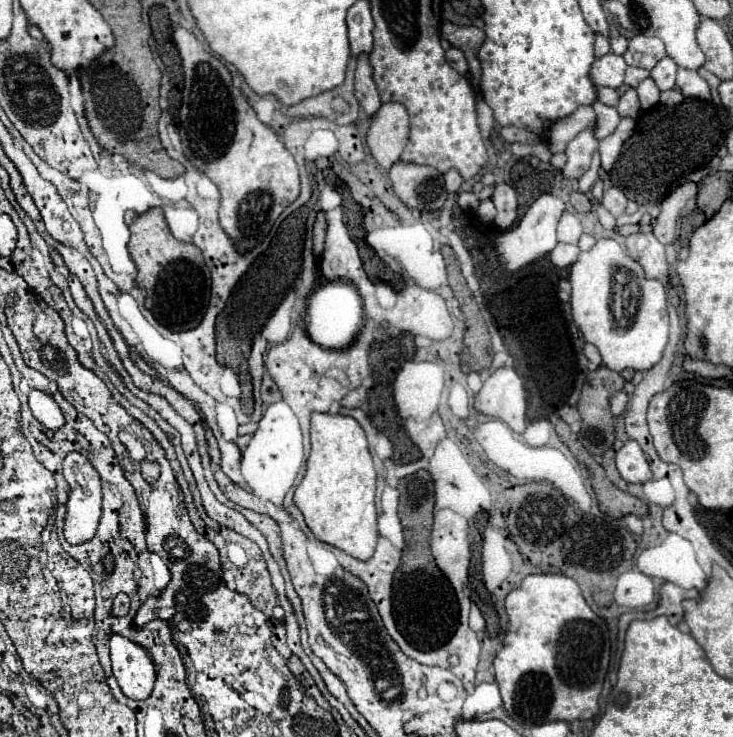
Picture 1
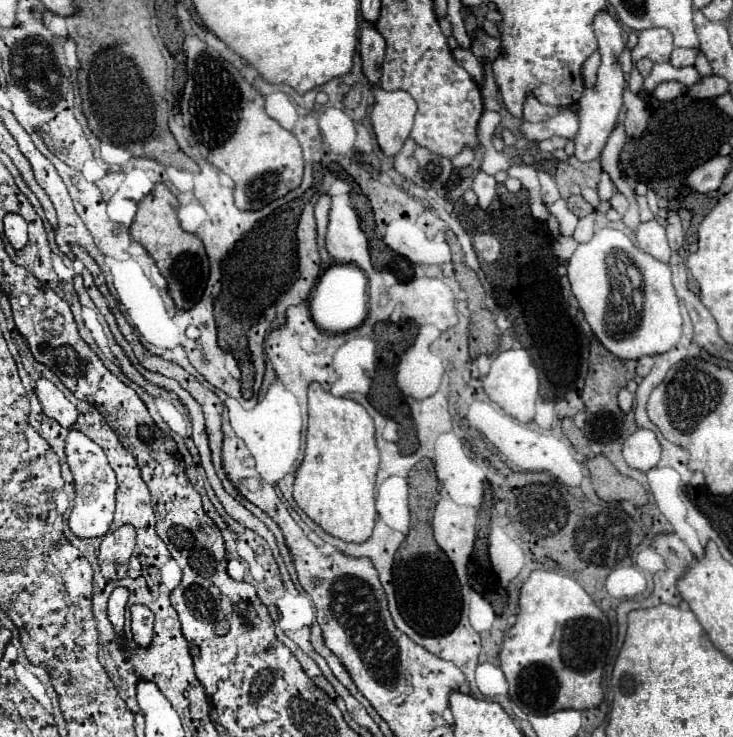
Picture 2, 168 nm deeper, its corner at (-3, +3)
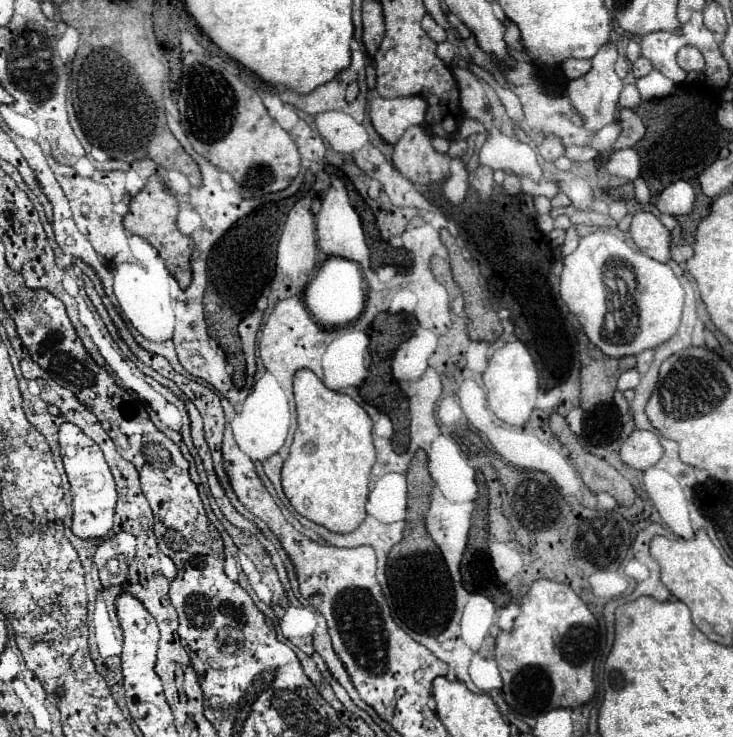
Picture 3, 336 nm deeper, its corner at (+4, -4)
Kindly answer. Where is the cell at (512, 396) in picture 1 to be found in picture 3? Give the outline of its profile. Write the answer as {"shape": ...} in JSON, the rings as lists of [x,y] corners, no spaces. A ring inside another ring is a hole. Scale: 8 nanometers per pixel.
{"shape":[[[510,341],[492,355],[484,371],[484,387],[488,393],[488,405],[498,419],[510,425],[524,425],[530,419],[538,395],[538,369],[522,341]]]}

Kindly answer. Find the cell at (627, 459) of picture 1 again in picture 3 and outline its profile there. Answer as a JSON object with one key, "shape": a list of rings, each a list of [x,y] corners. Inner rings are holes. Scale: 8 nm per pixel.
{"shape":[[[634,429],[620,449],[622,461],[632,469],[640,469],[640,471],[656,465],[662,453],[664,449],[658,441],[658,435],[654,431],[644,431],[644,429]]]}

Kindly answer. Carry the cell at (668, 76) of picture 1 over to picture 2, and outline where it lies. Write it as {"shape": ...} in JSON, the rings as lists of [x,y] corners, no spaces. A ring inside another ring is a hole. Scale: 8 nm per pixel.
{"shape":[[[675,48],[671,52],[671,60],[669,64],[673,68],[683,68],[683,66],[691,66],[695,62],[695,56],[697,56],[697,50],[691,50],[691,48]]]}

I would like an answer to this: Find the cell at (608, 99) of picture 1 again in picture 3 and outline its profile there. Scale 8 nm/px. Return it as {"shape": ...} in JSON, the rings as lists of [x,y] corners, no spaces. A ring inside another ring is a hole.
{"shape":[[[620,107],[620,117],[624,119],[624,135],[620,135],[614,149],[632,147],[644,137],[644,123],[640,121],[640,117],[634,111],[630,111],[626,107]]]}

